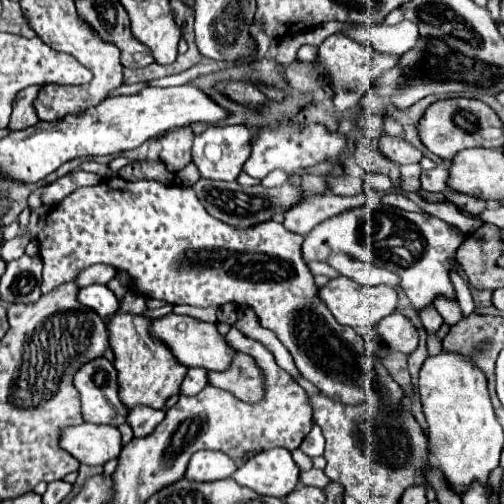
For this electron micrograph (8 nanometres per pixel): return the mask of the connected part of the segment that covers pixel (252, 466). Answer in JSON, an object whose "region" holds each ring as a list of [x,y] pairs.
{"region":[[[271,448],[239,464],[231,478],[261,496],[285,498],[299,482],[299,468],[289,450]]]}

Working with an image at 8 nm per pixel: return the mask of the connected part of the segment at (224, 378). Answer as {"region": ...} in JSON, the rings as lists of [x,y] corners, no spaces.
{"region":[[[235,354],[223,372],[207,372],[207,382],[241,400],[257,402],[263,396],[263,376],[247,354]]]}

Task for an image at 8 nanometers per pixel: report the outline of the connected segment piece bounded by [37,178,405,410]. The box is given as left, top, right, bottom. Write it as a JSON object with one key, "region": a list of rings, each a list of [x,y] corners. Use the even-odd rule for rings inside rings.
{"region":[[[121,178],[103,180],[97,186],[77,188],[47,212],[47,224],[37,234],[39,256],[43,260],[41,292],[47,294],[53,288],[73,282],[75,276],[93,264],[109,264],[119,272],[127,272],[133,280],[131,288],[147,298],[163,302],[189,304],[189,306],[215,306],[239,304],[255,310],[263,328],[275,332],[281,344],[291,352],[299,374],[309,380],[319,392],[343,402],[359,404],[369,402],[379,410],[399,410],[403,406],[403,390],[381,368],[381,374],[373,374],[377,360],[371,358],[371,346],[355,330],[339,326],[323,302],[319,302],[313,274],[301,258],[303,238],[285,230],[283,224],[271,220],[251,230],[235,230],[211,218],[195,192],[183,186],[165,186],[153,180],[127,182]]]}

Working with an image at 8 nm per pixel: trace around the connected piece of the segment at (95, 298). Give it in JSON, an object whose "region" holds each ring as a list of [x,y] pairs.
{"region":[[[91,284],[87,288],[81,288],[77,292],[77,300],[79,300],[79,304],[97,312],[101,318],[111,316],[111,314],[117,312],[115,294],[107,286],[101,286],[101,284]]]}

